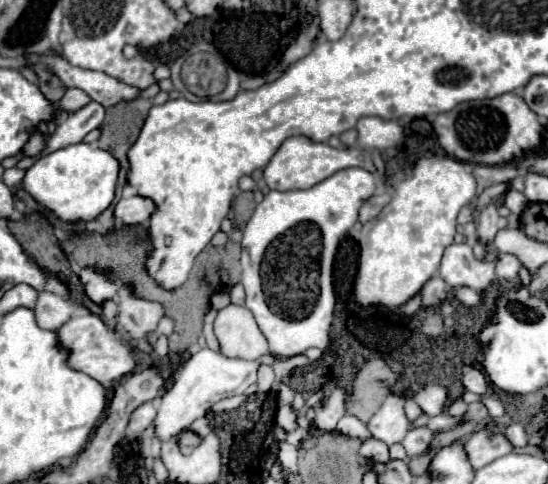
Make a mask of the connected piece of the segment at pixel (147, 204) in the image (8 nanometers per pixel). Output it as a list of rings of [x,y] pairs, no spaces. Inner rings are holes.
[[[135,195],[135,197],[121,199],[115,205],[115,217],[125,225],[139,225],[139,223],[149,221],[149,215],[153,213],[153,209],[155,205],[151,199]]]

